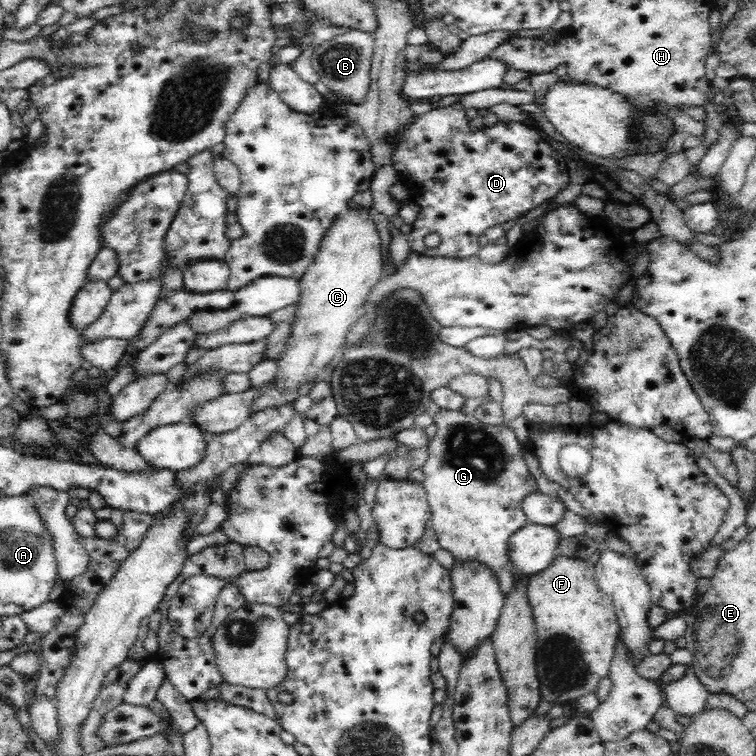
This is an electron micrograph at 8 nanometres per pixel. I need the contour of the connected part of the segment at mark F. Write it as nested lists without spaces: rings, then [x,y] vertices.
[[[558,556],[546,570],[530,576],[526,595],[537,632],[541,700],[563,706],[595,692],[598,682],[609,676],[620,636],[611,596],[598,589],[595,565],[586,560]]]

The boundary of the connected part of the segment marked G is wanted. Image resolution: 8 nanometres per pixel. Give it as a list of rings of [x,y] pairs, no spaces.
[[[440,409],[433,415],[437,433],[430,438],[426,451],[428,458],[421,470],[424,473],[422,484],[428,493],[430,505],[429,528],[436,534],[440,549],[452,553],[456,563],[466,563],[475,560],[488,567],[498,583],[500,591],[507,595],[514,589],[514,574],[506,568],[509,558],[509,539],[514,532],[528,524],[523,512],[522,502],[530,492],[538,491],[536,479],[530,475],[530,469],[524,461],[526,449],[520,445],[518,438],[508,423],[502,425],[484,424],[474,416],[462,411]]]

